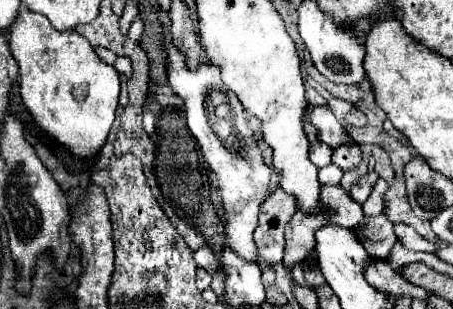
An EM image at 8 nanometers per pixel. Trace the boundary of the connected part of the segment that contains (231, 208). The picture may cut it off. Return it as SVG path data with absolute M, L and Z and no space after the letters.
M165 37L165 53L167 81L173 93L185 103L187 127L195 135L203 151L203 157L209 163L209 169L213 173L211 187L215 187L221 193L221 203L229 221L229 227L225 229L225 235L229 239L227 245L235 249L243 259L257 261L259 255L253 243L253 231L257 227L259 205L267 197L271 169L263 163L261 151L257 151L253 133L247 127L247 111L239 103L239 99L235 99L231 91L227 91L219 67L207 61L199 63L197 71L191 71L187 67L187 59L183 59L183 55L179 55L179 51L171 47L171 37Z

